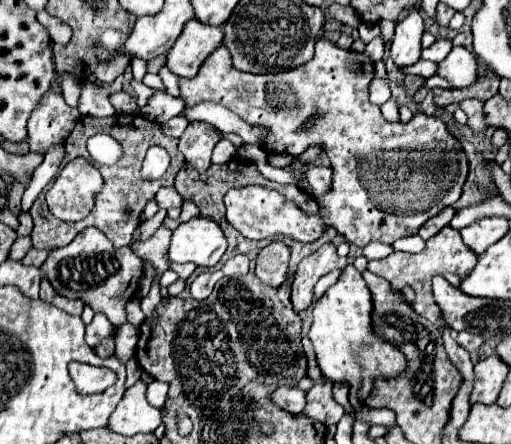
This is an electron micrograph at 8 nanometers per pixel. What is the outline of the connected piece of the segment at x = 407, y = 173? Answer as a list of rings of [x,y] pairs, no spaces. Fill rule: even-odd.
[[[319,39],[315,43],[315,57],[305,65],[295,67],[293,71],[269,75],[241,73],[231,65],[229,51],[219,45],[205,59],[197,77],[181,79],[181,99],[187,103],[187,107],[193,107],[201,101],[221,103],[249,125],[259,125],[267,129],[268,136],[263,141],[262,148],[269,155],[287,153],[291,157],[299,157],[303,151],[307,151],[307,147],[319,145],[331,161],[331,193],[317,197],[317,215],[305,215],[293,201],[285,199],[281,193],[259,185],[231,189],[225,195],[225,217],[245,239],[259,241],[273,235],[285,235],[299,243],[313,243],[323,235],[325,227],[335,227],[337,233],[347,239],[347,243],[355,243],[357,247],[365,247],[373,239],[391,245],[399,237],[415,235],[427,219],[435,217],[441,209],[451,207],[461,197],[463,183],[469,173],[469,161],[463,153],[461,143],[451,135],[441,119],[427,117],[421,111],[417,111],[405,125],[399,121],[385,121],[379,105],[371,105],[369,101],[367,89],[373,75],[373,61],[365,53],[347,51],[327,39]],[[313,115],[317,119],[311,127],[307,127],[305,121]]]

